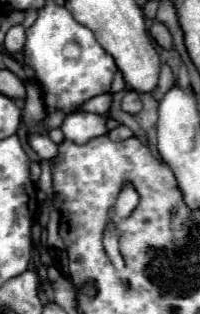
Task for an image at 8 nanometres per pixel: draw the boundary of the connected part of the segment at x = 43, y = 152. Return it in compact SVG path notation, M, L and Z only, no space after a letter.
M35 135L35 137L29 137L29 145L31 145L31 149L39 155L39 159L43 159L43 161L53 161L55 157L57 157L57 147L55 147L55 143L47 137L47 135Z

